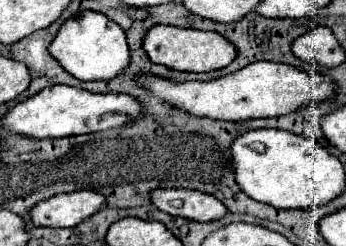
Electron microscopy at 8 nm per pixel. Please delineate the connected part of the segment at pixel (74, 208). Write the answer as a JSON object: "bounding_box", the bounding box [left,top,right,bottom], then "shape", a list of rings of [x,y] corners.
{"bounding_box":[31,190,105,228],"shape":[[[77,190],[69,194],[57,194],[45,202],[39,202],[31,210],[35,226],[73,228],[85,218],[97,214],[105,206],[105,196],[93,190]]]}

